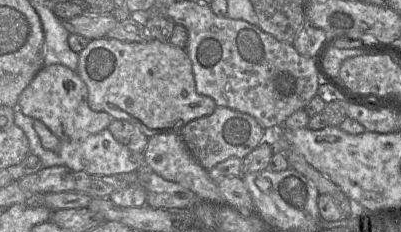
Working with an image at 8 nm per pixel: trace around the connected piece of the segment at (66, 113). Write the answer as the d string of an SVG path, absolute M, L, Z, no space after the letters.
M60 64L44 65L20 94L17 109L41 121L61 141L84 139L109 127L113 117L97 112L88 104L88 88L77 71Z

